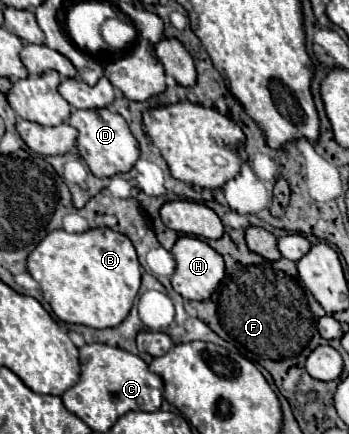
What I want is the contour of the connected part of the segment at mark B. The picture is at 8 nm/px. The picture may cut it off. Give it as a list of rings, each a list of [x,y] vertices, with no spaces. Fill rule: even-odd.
[[[110,228],[86,230],[82,234],[52,230],[28,256],[26,268],[62,322],[90,328],[118,326],[134,304],[142,276],[130,238]]]

